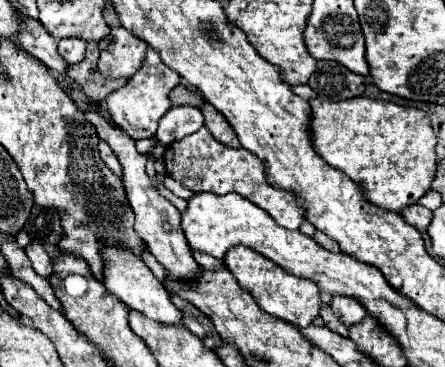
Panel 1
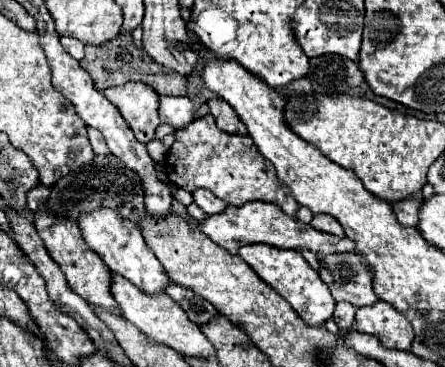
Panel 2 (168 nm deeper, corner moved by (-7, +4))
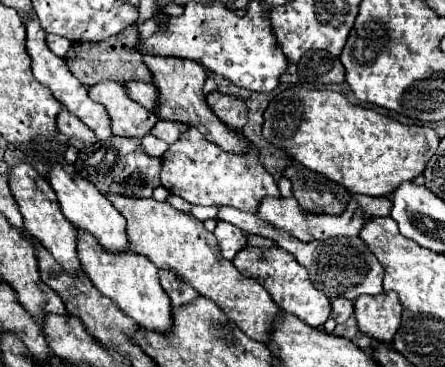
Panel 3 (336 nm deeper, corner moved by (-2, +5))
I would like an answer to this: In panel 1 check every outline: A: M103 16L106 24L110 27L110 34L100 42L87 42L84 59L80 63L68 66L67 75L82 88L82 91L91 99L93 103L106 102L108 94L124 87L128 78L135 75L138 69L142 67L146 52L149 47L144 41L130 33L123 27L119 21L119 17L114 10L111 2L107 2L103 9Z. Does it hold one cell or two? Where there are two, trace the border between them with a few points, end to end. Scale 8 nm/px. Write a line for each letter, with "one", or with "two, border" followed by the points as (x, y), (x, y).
A: two, border (98, 42), (99, 56), (96, 67), (99, 72), (107, 77), (125, 77), (127, 79)

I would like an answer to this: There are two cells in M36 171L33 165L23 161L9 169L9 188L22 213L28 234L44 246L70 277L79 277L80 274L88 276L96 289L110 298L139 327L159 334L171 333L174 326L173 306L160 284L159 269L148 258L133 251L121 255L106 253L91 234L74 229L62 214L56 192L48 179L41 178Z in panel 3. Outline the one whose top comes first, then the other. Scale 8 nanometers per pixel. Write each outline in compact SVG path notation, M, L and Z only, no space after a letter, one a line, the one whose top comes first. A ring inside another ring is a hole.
M23 161L9 169L9 188L19 206L19 212L22 213L24 227L70 277L79 277L83 266L78 253L78 229L74 229L62 214L56 192L48 179L41 178L36 171L33 165Z
M78 230L78 253L83 266L82 274L88 276L96 289L122 310L123 314L132 318L144 327L155 333L168 334L173 331L173 306L168 294L162 289L159 281L159 269L148 260L133 251L121 255L106 253L91 234Z

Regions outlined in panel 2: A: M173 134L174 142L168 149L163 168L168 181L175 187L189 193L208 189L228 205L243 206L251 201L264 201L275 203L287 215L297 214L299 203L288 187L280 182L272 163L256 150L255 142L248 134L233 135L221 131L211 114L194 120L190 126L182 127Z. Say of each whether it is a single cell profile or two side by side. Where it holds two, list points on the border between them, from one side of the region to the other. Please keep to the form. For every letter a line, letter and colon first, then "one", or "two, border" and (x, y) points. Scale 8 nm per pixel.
A: one

